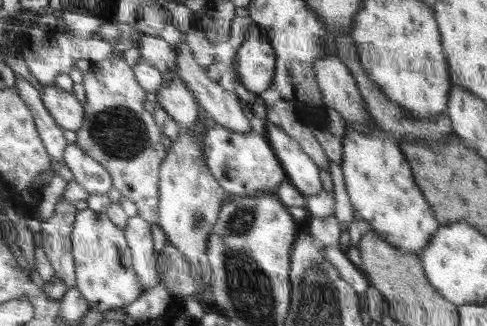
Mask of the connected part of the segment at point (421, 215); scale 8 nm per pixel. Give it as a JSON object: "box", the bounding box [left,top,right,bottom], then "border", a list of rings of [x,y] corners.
{"box":[340,124,440,257],"border":[[[356,124],[356,126],[345,126],[345,128],[346,132],[341,138],[343,157],[340,165],[351,205],[364,220],[370,223],[372,230],[382,240],[395,246],[395,249],[400,250],[402,254],[416,254],[420,257],[422,250],[429,244],[440,224],[419,186],[412,182],[412,170],[406,164],[402,151],[389,134],[377,124],[367,127]]]}

